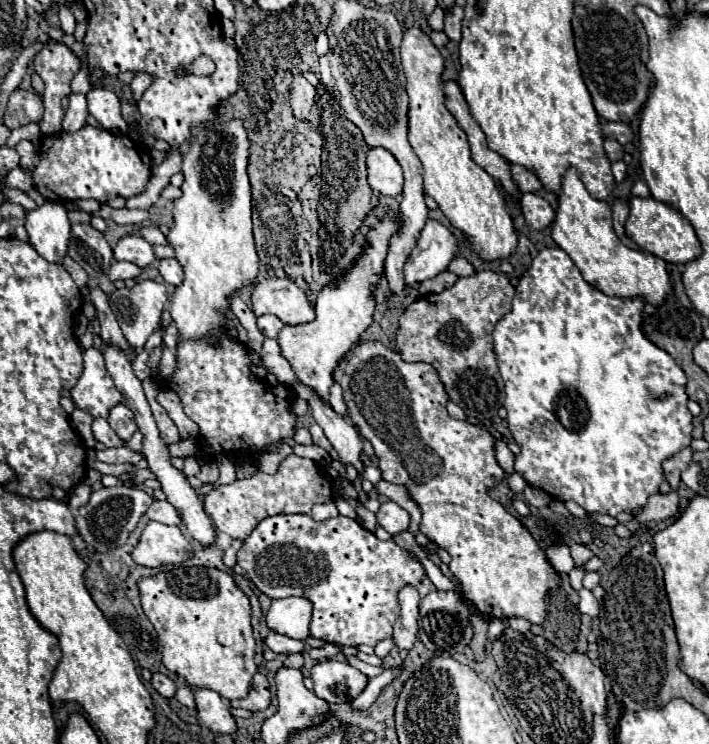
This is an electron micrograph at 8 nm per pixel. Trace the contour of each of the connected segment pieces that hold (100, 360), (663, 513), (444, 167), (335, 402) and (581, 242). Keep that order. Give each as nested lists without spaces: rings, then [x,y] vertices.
[[[98,349],[84,353],[84,371],[70,391],[78,409],[88,411],[92,417],[108,417],[112,405],[122,403],[122,393],[114,387],[112,377],[104,367],[104,357]]]
[[[670,491],[668,495],[656,493],[656,495],[648,497],[646,507],[642,507],[634,515],[634,519],[640,521],[640,523],[646,523],[646,521],[664,521],[668,517],[674,517],[676,513],[678,513],[678,493]]]
[[[414,25],[404,31],[400,55],[410,97],[408,139],[424,167],[424,191],[434,197],[448,221],[468,235],[474,243],[474,251],[482,259],[506,259],[516,249],[518,237],[494,179],[472,161],[466,133],[458,127],[456,119],[444,105],[444,59],[440,51],[432,39]]]
[[[334,383],[332,389],[330,389],[330,405],[338,415],[342,415],[342,417],[348,415],[346,413],[346,403],[344,403],[344,397],[342,397],[342,389],[340,389],[338,383]]]
[[[568,169],[562,177],[562,189],[558,193],[556,221],[552,225],[552,239],[562,247],[580,269],[582,277],[606,295],[616,297],[644,297],[652,305],[660,305],[666,295],[672,293],[666,263],[650,253],[642,253],[626,247],[614,233],[612,207],[608,201],[594,199],[576,169]]]

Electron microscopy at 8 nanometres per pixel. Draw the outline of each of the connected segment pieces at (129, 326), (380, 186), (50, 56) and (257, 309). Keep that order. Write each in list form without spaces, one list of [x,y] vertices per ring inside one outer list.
[[[146,279],[146,281],[140,281],[136,287],[132,289],[116,289],[114,293],[110,293],[110,307],[120,323],[120,329],[126,337],[126,341],[130,343],[132,349],[142,349],[146,339],[154,333],[154,329],[158,327],[160,323],[160,317],[162,317],[162,311],[168,303],[168,297],[166,297],[166,287],[158,281],[152,281],[152,279]]]
[[[370,147],[366,157],[366,169],[368,169],[368,185],[374,193],[396,197],[402,193],[404,177],[400,163],[388,149],[384,147]]]
[[[48,41],[48,45],[36,55],[34,69],[46,85],[42,95],[46,111],[40,129],[44,135],[54,135],[62,131],[64,111],[61,100],[70,95],[70,81],[80,71],[80,59],[66,45]]]
[[[270,277],[256,283],[252,291],[252,311],[260,315],[276,315],[286,325],[298,325],[314,319],[314,309],[306,293],[288,277]]]

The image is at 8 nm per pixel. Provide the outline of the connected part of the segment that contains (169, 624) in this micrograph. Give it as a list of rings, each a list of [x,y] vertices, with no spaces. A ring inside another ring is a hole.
[[[176,567],[166,573],[144,577],[138,581],[142,609],[152,621],[158,639],[164,647],[162,663],[182,675],[190,687],[206,687],[218,691],[226,699],[244,699],[250,691],[252,677],[258,671],[254,663],[256,643],[252,635],[252,609],[246,593],[236,585],[234,577],[220,569],[210,567]]]

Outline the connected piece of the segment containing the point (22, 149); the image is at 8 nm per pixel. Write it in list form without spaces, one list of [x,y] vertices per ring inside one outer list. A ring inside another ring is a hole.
[[[20,141],[16,145],[16,151],[20,155],[20,165],[24,169],[34,169],[36,167],[36,161],[38,161],[38,153],[36,153],[36,147],[30,143],[30,141]]]

